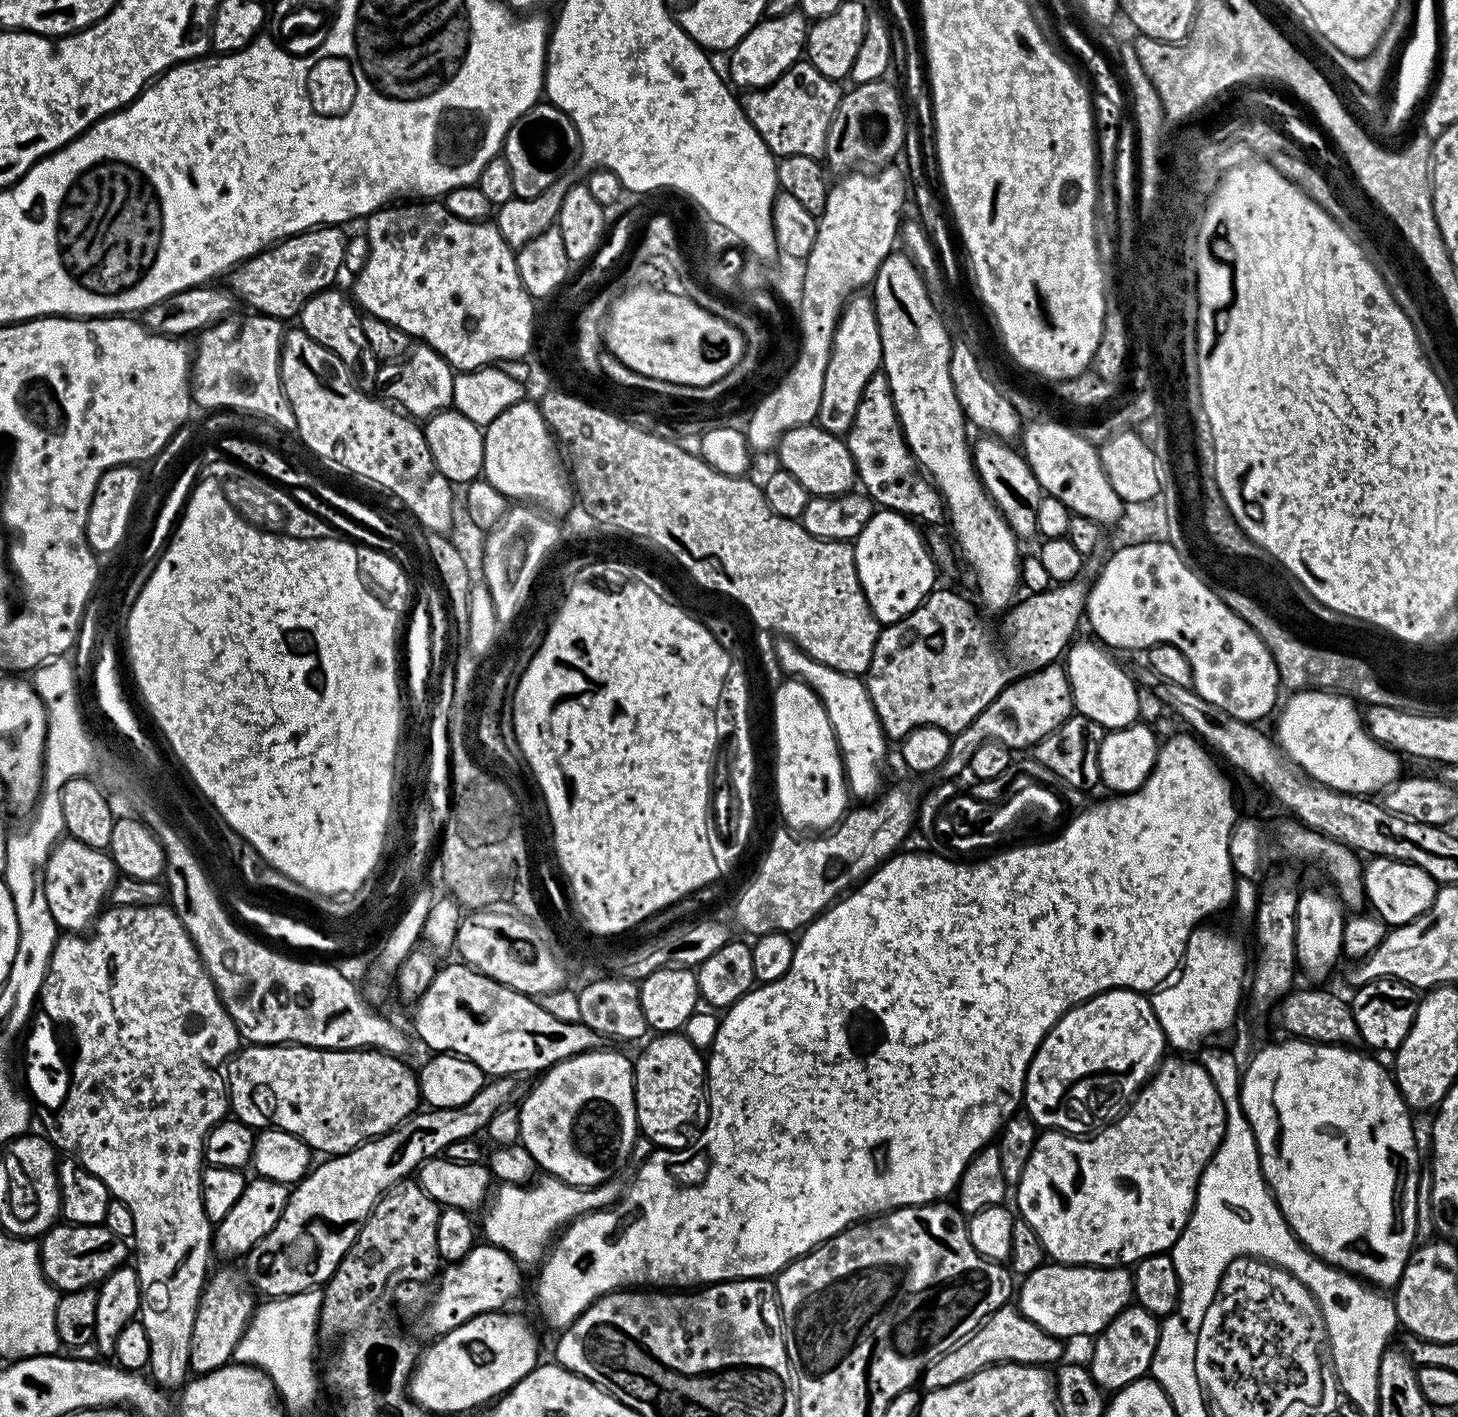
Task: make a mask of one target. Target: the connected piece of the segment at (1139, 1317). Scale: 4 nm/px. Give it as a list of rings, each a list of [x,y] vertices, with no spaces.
[[[1129,1306],[1118,1313],[1099,1336],[1095,1337],[1092,1348],[1090,1371],[1096,1383],[1105,1390],[1124,1388],[1140,1377],[1149,1375],[1149,1368],[1158,1346],[1160,1327],[1157,1317],[1152,1316],[1145,1308]]]

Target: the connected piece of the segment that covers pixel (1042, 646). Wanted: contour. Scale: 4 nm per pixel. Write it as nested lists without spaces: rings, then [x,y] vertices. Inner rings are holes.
[[[1082,579],[1068,580],[1053,587],[1053,592],[1040,592],[1029,600],[1021,599],[1011,609],[1013,632],[1008,636],[1010,655],[1036,656],[1036,664],[1040,666],[1059,661],[1065,655],[1066,649],[1073,643],[1072,635],[1082,624],[1086,612],[1090,584],[1087,579]]]

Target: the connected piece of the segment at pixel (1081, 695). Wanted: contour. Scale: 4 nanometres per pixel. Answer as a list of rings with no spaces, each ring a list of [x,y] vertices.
[[[1073,643],[1066,652],[1066,667],[1075,711],[1098,722],[1106,730],[1129,728],[1137,723],[1139,716],[1136,715],[1140,712],[1140,696],[1136,693],[1136,684],[1107,656],[1109,653],[1099,643],[1091,643]]]

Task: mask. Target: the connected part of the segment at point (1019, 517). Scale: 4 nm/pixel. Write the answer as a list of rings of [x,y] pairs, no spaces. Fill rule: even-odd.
[[[982,436],[978,441],[975,439],[972,444],[973,463],[984,488],[1007,518],[1013,532],[1017,537],[1024,538],[1026,534],[1035,533],[1036,510],[1040,505],[1042,489],[1023,455],[1008,446],[992,436]]]

